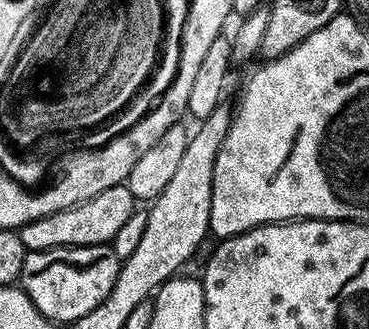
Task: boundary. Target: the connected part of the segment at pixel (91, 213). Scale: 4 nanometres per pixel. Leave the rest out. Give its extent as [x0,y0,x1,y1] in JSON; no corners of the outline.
[18,185,137,252]

